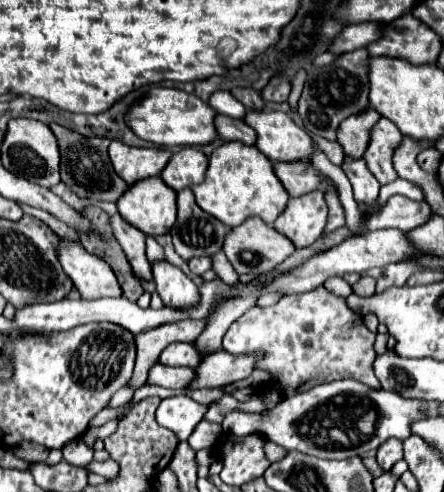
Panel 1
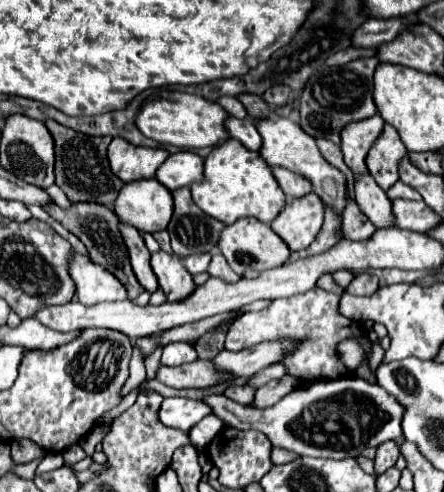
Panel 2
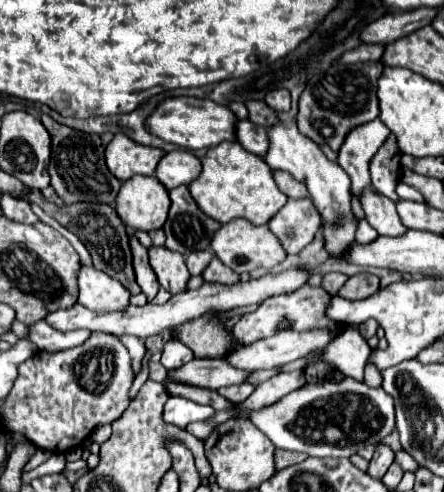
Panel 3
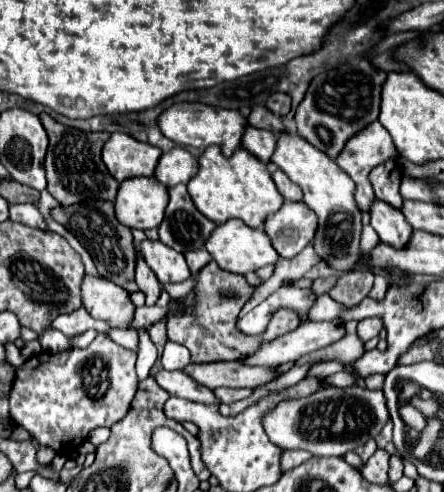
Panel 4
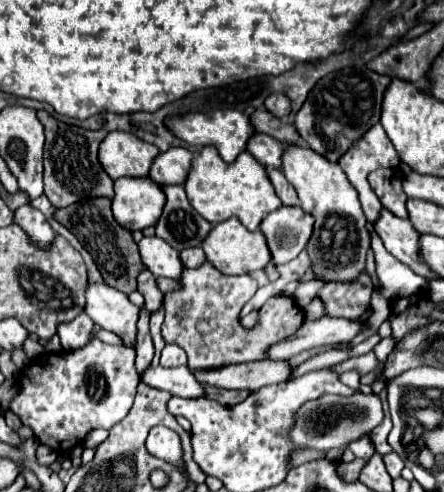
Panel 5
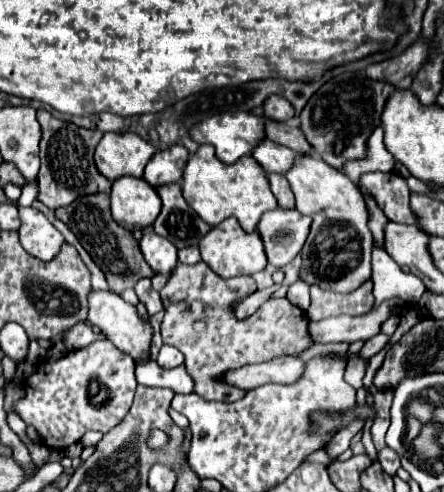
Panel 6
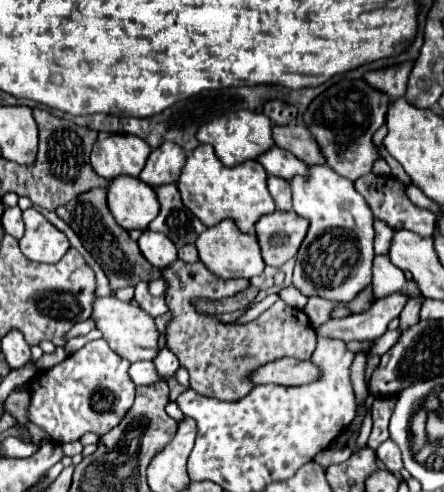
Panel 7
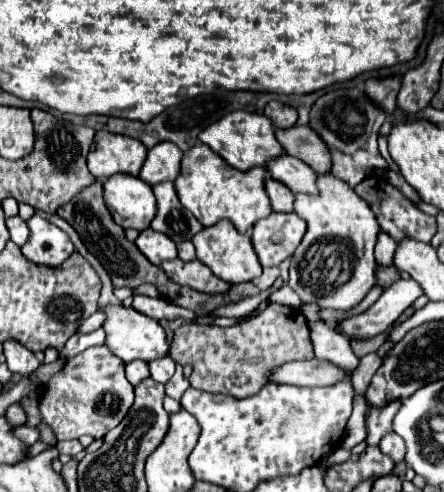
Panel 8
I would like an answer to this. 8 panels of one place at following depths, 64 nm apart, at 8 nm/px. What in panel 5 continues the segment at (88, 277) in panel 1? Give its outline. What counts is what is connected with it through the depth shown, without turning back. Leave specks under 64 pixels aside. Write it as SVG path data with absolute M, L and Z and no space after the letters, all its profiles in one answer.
M90 282L86 288L86 314L96 326L116 332L126 346L134 346L140 308L128 296L106 282Z

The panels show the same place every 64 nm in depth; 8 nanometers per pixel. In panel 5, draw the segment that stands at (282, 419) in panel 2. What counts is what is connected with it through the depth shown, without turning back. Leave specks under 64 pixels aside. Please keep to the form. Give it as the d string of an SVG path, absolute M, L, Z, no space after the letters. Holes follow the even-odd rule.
M148 368L142 376L142 382L158 388L158 390L166 390L170 394L182 396L182 398L204 398L204 388L198 384L198 380L194 378L194 374L186 368ZM356 390L352 396L336 396L336 394L326 394L320 396L318 400L310 400L300 406L300 410L294 416L294 426L288 432L288 438L292 444L300 448L314 448L320 452L330 452L334 448L342 450L348 448L352 442L370 436L376 426L384 420L384 408L382 400L378 394L370 392L364 394Z

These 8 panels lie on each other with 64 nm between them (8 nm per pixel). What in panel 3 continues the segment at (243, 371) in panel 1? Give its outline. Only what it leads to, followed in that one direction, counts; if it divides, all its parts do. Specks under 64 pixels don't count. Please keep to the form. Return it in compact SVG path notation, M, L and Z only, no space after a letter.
M284 330L272 338L258 340L250 346L230 350L224 360L238 370L254 372L254 370L268 370L288 362L302 358L304 354L324 348L332 340L330 332L308 330L308 332L292 332Z

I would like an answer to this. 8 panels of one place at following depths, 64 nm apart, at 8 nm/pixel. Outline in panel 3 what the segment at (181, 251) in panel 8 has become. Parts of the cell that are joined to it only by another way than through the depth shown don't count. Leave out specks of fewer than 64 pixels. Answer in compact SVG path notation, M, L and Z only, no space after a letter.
M204 250L204 252L192 252L186 256L186 266L190 270L192 276L196 274L202 274L204 268L210 264L212 260L212 250Z

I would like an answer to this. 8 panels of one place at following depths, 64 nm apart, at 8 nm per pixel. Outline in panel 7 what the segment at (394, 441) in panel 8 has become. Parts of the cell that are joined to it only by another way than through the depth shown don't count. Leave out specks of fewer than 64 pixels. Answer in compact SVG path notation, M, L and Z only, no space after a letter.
M386 440L380 444L380 448L376 450L376 456L380 458L382 466L386 470L390 470L392 474L396 474L402 468L402 456L400 450L396 448L396 444L392 444L392 440Z

